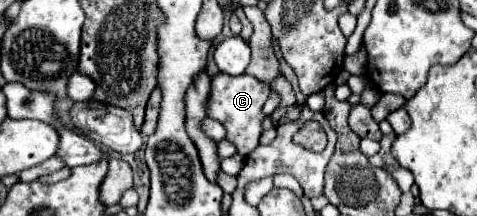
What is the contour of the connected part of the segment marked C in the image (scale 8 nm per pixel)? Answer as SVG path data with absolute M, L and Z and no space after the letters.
M217 74L211 82L211 96L209 96L209 116L225 124L227 128L227 140L231 140L237 146L237 152L241 156L247 156L259 146L261 136L261 124L265 120L263 104L269 96L269 84L257 80L255 76L241 74L241 76L227 76Z

